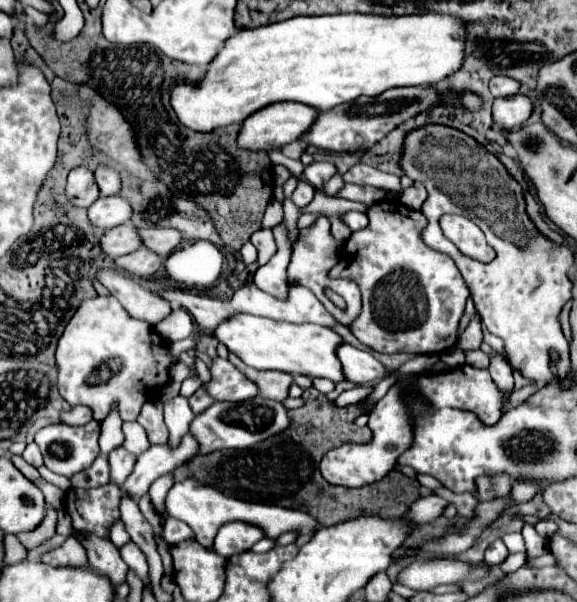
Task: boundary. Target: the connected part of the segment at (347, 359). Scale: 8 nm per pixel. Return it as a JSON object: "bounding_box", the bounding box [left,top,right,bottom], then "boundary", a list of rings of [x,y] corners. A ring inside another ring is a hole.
{"bounding_box":[336,343,384,383],"boundary":[[[340,343],[336,349],[336,357],[342,363],[344,379],[352,383],[372,383],[384,379],[384,365],[374,359],[370,353],[360,351],[348,343]]]}

